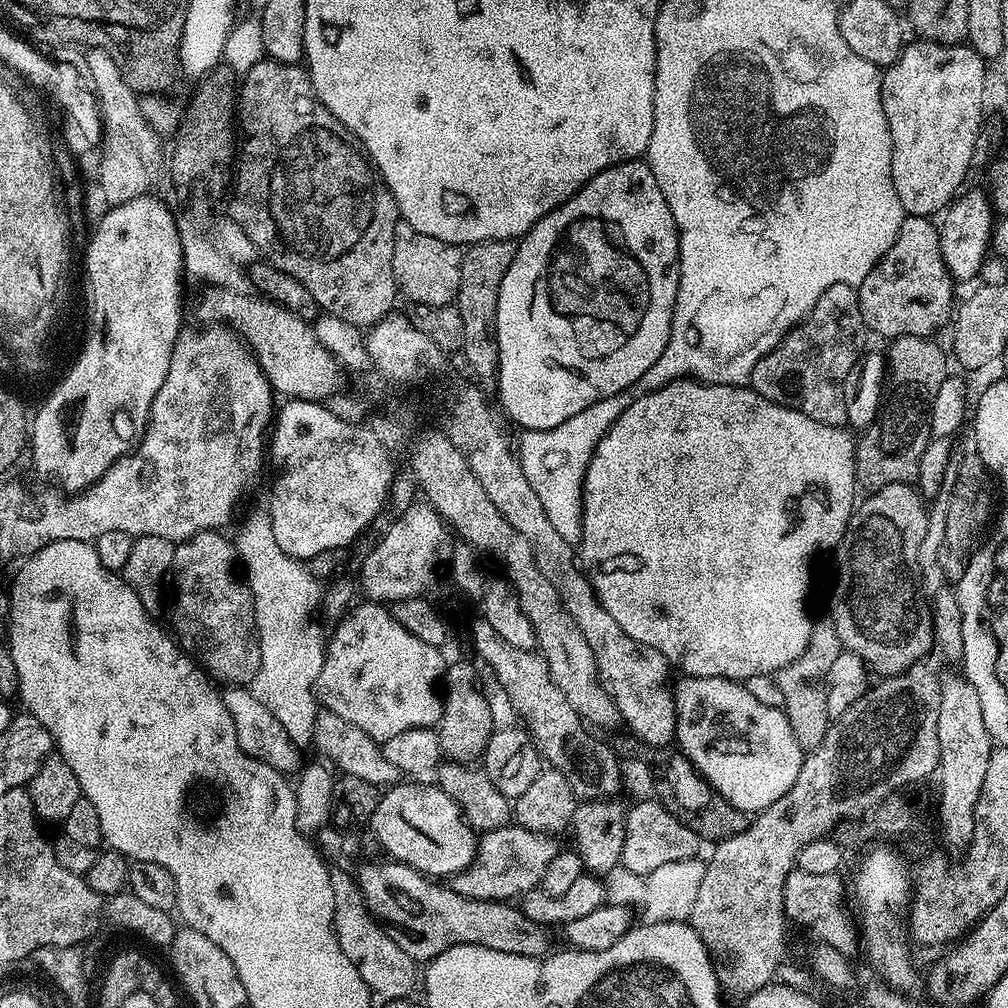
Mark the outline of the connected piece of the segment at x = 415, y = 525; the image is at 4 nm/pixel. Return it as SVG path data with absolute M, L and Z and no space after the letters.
M419 503L410 505L369 550L360 568L360 584L358 580L359 591L361 588L369 601L390 606L411 596L424 596L427 588L435 582L436 571L440 568L440 555L445 555L450 544L450 532L445 520L431 504Z

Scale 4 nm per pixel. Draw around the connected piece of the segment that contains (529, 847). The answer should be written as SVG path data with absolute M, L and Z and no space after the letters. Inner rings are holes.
M513 822L505 828L483 833L476 842L476 856L466 870L451 877L450 886L458 894L475 900L512 902L540 888L542 874L558 851L553 837L521 828ZM516 896L516 897L515 897Z

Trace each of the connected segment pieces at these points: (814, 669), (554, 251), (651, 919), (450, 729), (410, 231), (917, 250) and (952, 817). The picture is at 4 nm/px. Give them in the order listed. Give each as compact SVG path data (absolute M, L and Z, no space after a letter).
M830 618L817 619L812 626L810 642L794 662L782 666L774 673L778 682L778 690L782 690L783 709L790 722L790 730L794 730L794 739L798 746L805 750L815 750L826 738L830 717L826 706L828 693L828 675L830 665L838 658L842 650L838 630Z
M640 158L628 160L625 164L610 166L587 180L565 204L542 217L522 237L516 246L514 262L510 262L510 270L506 270L506 278L502 278L500 283L496 311L496 345L500 351L500 404L504 407L505 414L514 423L521 424L521 429L529 432L550 430L554 426L562 426L566 418L582 414L586 406L602 398L627 393L631 384L632 387L639 385L642 374L646 374L646 370L650 370L650 366L654 366L654 362L662 358L662 350L666 350L679 285L680 232L676 229L674 214L670 214L670 206L666 206L666 198L658 187L658 178L654 178L648 163Z
M698 856L683 859L680 862L669 862L658 866L650 874L634 874L633 871L621 867L611 877L606 888L606 896L611 903L622 904L637 911L643 923L656 924L658 921L687 921L694 908L694 901L698 896L698 889L702 884L706 862Z
M468 662L449 663L442 676L443 713L437 732L441 753L453 763L473 763L485 750L495 728L491 721L492 711L481 694L476 681L476 668Z
M401 223L396 230L394 242L394 258L392 269L396 279L396 287L401 293L409 296L412 304L425 304L426 306L442 306L455 301L458 294L458 286L462 282L462 258L463 251L455 244L447 244L438 238L430 238L430 234L418 234L410 225Z
M905 215L898 238L890 250L858 285L860 309L865 325L880 336L931 337L949 323L954 312L954 281L942 258L940 229L927 216Z
M948 674L940 679L938 710L938 746L940 767L940 802L938 816L947 844L958 852L967 849L976 829L976 804L986 778L986 767L992 756L994 742L985 730L981 703L976 687L967 677Z

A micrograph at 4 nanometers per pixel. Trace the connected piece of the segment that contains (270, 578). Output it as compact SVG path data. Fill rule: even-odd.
M267 511L256 512L241 528L240 533L234 536L236 554L242 565L242 576L248 585L254 614L256 615L256 633L260 635L260 665L258 674L252 679L250 690L266 710L274 716L276 721L286 730L286 734L297 746L312 744L312 727L316 721L318 701L315 694L316 679L324 665L324 650L326 647L325 633L320 633L316 625L318 609L322 604L322 584L312 575L307 563L287 556L274 542L274 534L270 531L270 521Z

